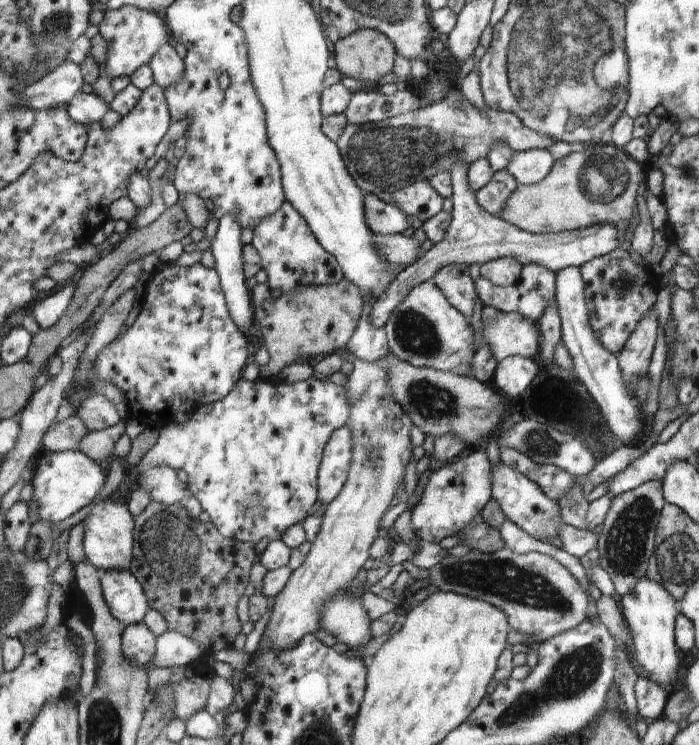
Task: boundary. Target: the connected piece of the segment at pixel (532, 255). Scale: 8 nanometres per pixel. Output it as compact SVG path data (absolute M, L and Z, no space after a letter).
M458 160L451 167L452 191L454 203L452 210L452 223L444 240L432 246L428 252L422 254L413 264L398 269L391 286L387 292L378 297L370 315L370 321L375 328L387 325L388 318L394 310L407 298L416 286L431 281L444 266L464 264L484 265L486 262L500 259L501 257L516 258L524 266L526 264L540 264L556 274L567 267L580 268L587 265L594 258L612 253L624 240L625 232L613 225L595 225L586 229L563 231L560 233L528 233L519 230L510 222L490 215L478 205L475 191L468 183L469 165Z

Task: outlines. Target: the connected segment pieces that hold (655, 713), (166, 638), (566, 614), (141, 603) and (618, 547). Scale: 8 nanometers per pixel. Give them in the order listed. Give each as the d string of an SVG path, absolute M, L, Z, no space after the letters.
M638 677L635 698L640 718L650 722L664 716L669 694L648 677Z
M166 630L159 639L153 667L187 666L203 658L203 647L195 639Z
M460 544L448 551L442 562L429 569L428 584L439 591L465 595L498 607L508 616L513 630L542 643L556 634L576 629L587 620L590 605L588 592L578 579L557 562L556 558L538 552L517 554L508 548L484 554Z
M131 570L98 572L103 598L111 616L124 626L143 622L149 610L148 598Z
M660 480L646 482L612 499L609 514L597 536L597 549L600 553L599 566L610 575L616 586L617 598L629 594L640 580L647 577L649 559L657 548L655 535L664 504L667 503L663 498L663 485Z

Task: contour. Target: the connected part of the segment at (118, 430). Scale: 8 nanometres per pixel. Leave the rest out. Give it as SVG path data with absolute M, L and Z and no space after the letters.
M123 419L119 424L108 429L88 430L87 436L84 436L83 441L78 444L80 446L79 451L101 466L108 463L116 443L125 432L125 426L126 422Z

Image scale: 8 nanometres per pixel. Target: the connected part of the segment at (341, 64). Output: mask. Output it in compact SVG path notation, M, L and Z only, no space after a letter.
M359 29L334 43L334 58L337 70L343 77L354 78L364 82L378 82L384 74L394 70L394 58L398 57L395 44L386 35L373 29Z

